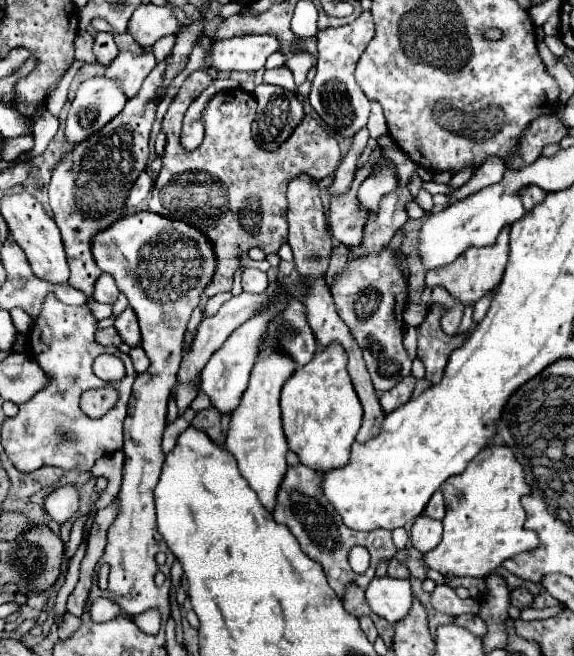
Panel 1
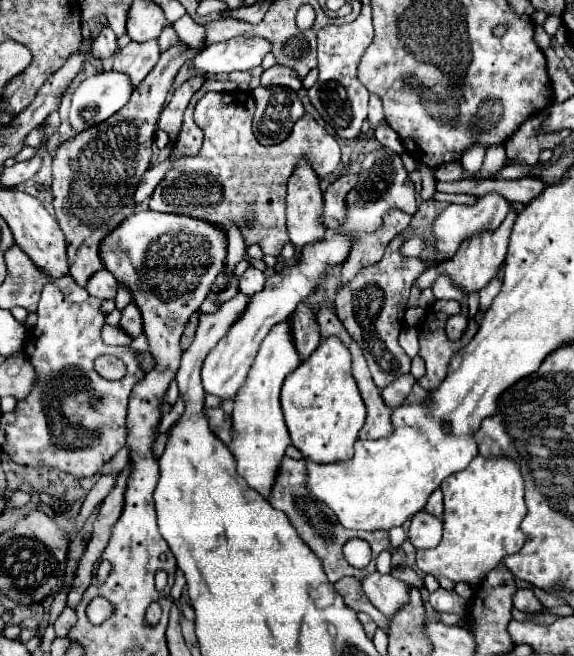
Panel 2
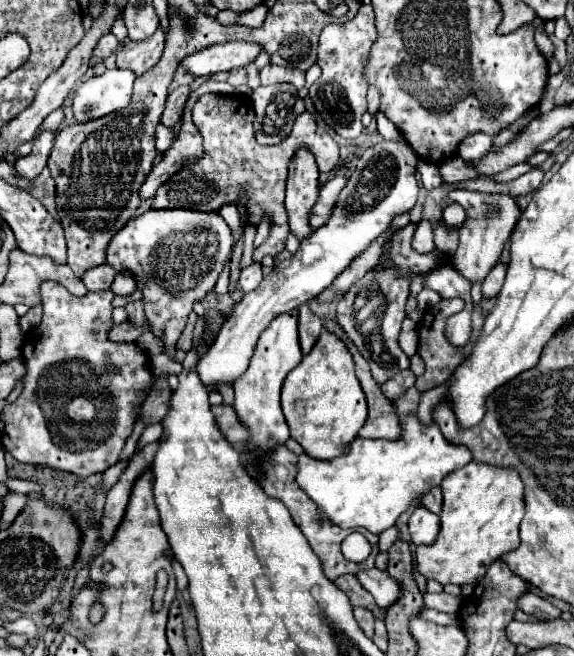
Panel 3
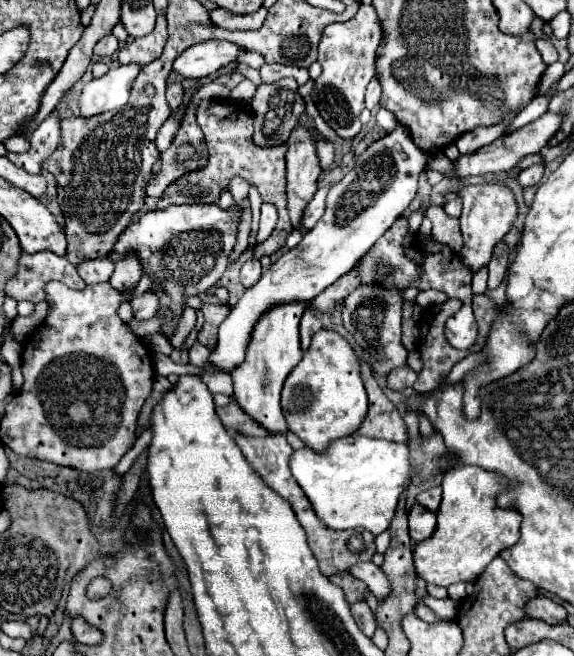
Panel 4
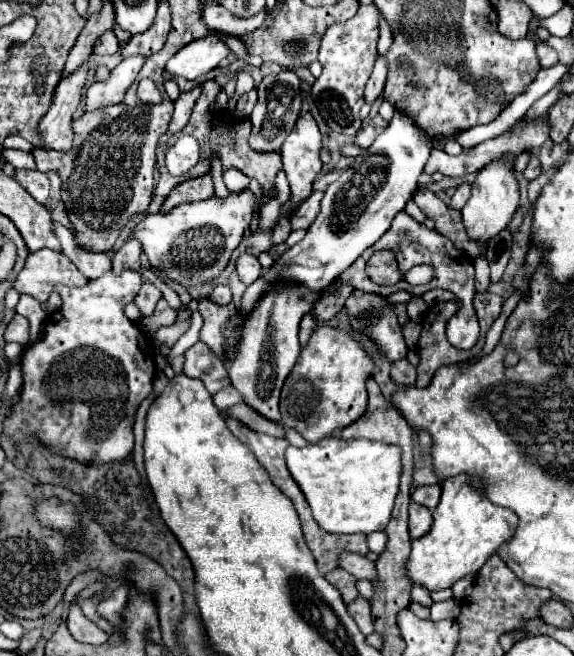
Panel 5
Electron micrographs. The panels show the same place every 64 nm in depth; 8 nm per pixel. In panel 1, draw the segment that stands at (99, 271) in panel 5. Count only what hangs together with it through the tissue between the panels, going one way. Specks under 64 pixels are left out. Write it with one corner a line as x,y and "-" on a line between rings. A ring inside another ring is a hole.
102,274
100,280
96,280
94,284
94,292
92,292
92,298
96,302
106,302
106,304
114,304
116,298
118,298
120,290
116,288
116,282
112,280
112,276
108,274

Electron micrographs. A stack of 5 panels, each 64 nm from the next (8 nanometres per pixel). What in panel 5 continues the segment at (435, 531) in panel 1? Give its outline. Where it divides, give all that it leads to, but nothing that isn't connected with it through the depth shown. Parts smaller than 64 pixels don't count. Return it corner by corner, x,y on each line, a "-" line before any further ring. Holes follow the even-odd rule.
410,502
410,536
420,538
432,526
432,512
426,506

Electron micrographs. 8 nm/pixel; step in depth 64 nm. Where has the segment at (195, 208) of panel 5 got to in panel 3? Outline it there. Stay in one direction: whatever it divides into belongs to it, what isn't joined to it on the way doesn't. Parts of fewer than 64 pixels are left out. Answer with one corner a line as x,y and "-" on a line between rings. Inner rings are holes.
186,208
148,210
130,220
108,244
106,262
114,270
134,272
146,304
146,322
166,344
170,358
174,358
174,344
186,326
192,304
214,288
232,244
232,230
220,212
194,212

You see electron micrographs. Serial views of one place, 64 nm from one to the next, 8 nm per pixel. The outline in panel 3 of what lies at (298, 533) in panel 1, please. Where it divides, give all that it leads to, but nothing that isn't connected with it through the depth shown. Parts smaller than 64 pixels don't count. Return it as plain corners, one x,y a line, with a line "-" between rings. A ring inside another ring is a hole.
286,444
274,446
274,448
270,448
268,452
264,452
262,456
252,458
250,462
252,462
252,468
254,468
254,472
256,472
256,478
258,478
260,486
264,488
264,492
270,494
270,496
274,496
274,498
278,498
278,500
282,500
282,502
288,506
294,522
296,522
296,524
300,526
300,530
304,532
310,548
312,548
314,554
320,558
322,570
324,570
326,578
334,580
334,578
338,578
338,576
342,576
342,574
356,574
358,570
364,570
364,568
372,568
372,566
374,566
374,558
376,558
376,554
378,554
378,536
372,534
372,532
364,532
364,530
362,530
362,534
364,534
364,536
368,538
368,542
372,544
372,552
370,552
368,560
364,560
362,564
354,564
354,562
346,560
344,554
342,554
342,550
340,550
340,544
342,544
342,540
350,534
350,530
342,530
342,528
338,528
336,524
332,524
328,518
324,518
322,512
316,508
316,504
308,498
308,494
296,484
296,462
298,462
298,456
296,456
292,450
288,450

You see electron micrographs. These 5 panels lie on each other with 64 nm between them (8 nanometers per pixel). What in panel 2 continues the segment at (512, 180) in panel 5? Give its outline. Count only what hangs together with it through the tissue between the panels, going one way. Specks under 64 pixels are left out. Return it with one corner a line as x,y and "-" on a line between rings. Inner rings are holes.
436,192
434,198
446,200
446,202
456,202
456,204
466,204
466,206
472,206
472,204
478,202
478,198
472,196
472,194
440,194
440,192
-
510,208
508,216
500,224
500,228
496,228
496,232
478,232
476,236
470,236
468,240
464,240
464,244
460,244
460,248
458,248
458,252
456,252
456,256
452,260
446,260
446,262
442,262
436,268
426,270
416,280
416,286
420,290
430,288
438,274
448,274
452,278
452,282
458,284
460,288
464,288
466,292
474,292
474,290
480,290
482,286
486,286
498,274
500,264
506,258
506,248
508,248
508,240
510,240
510,232
512,232
512,224
514,224
516,216
518,216
518,210
516,208

